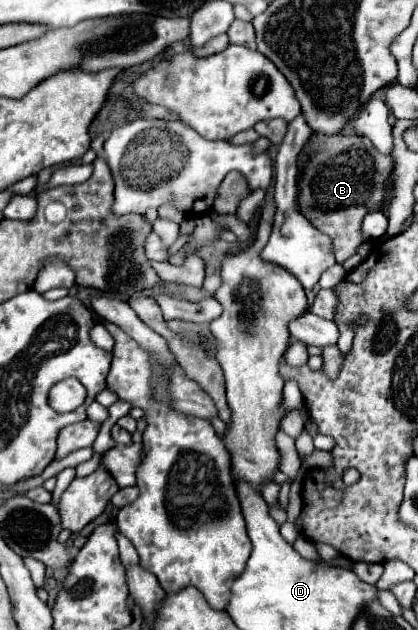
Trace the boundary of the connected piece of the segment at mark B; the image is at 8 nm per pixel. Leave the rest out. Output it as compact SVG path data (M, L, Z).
M360 135L324 137L316 143L320 143L320 151L312 155L300 179L300 213L332 239L336 261L342 263L356 253L358 227L364 215L386 207L384 185L388 179L388 159L378 155L370 139Z

